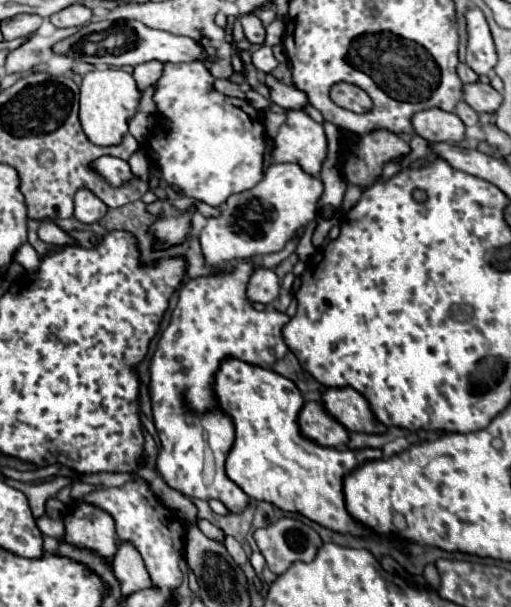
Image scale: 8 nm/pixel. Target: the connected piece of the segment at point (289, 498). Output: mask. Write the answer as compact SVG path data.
M226 357L214 377L214 399L234 423L236 439L226 457L226 475L248 497L268 501L282 511L296 511L332 531L366 535L366 529L354 521L344 507L342 479L364 461L380 459L380 449L334 449L320 447L300 435L296 417L304 399L298 387L270 371Z

